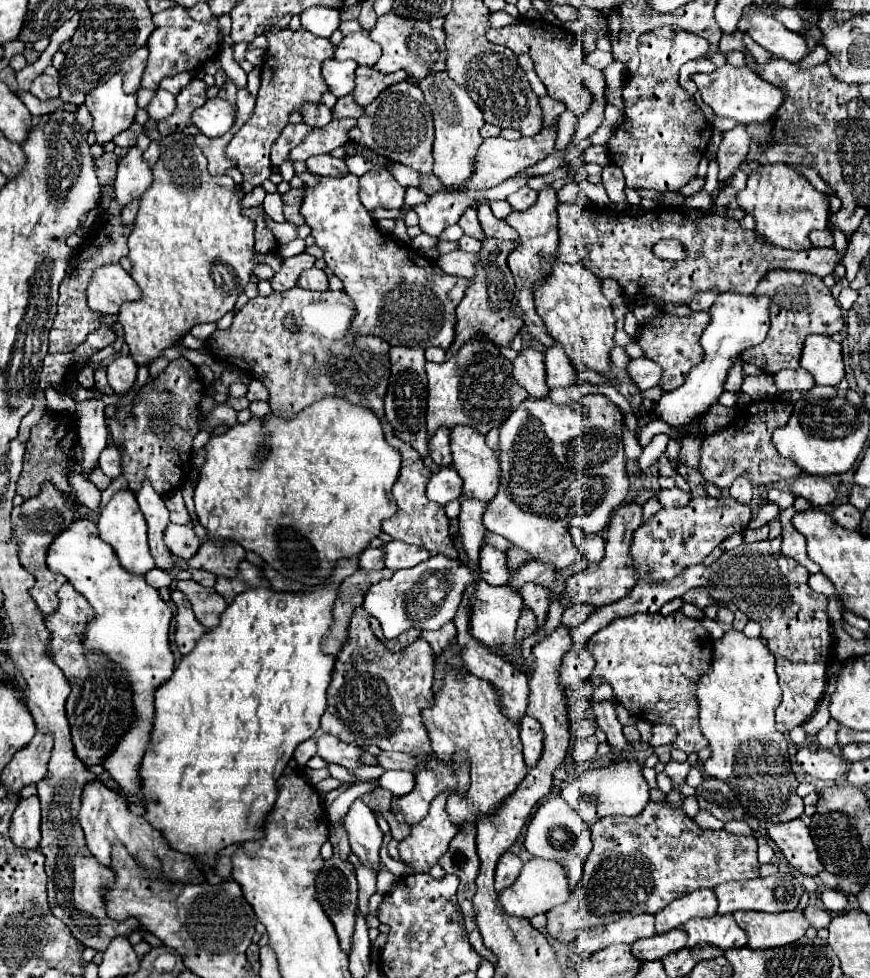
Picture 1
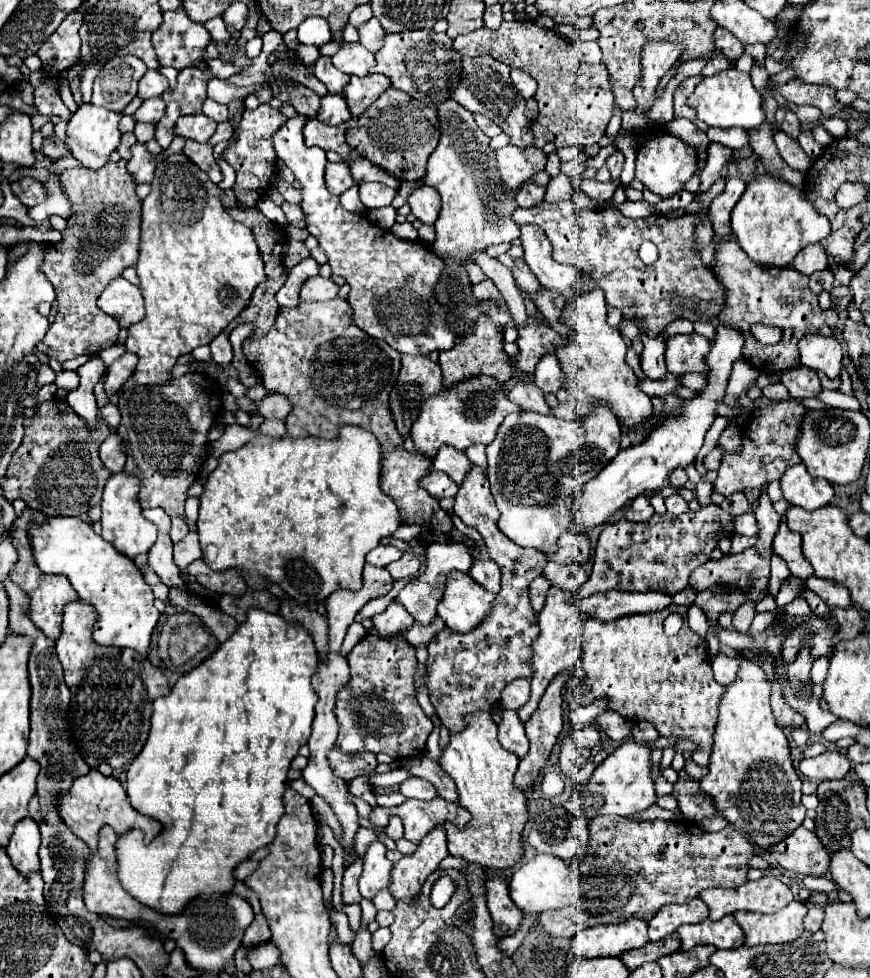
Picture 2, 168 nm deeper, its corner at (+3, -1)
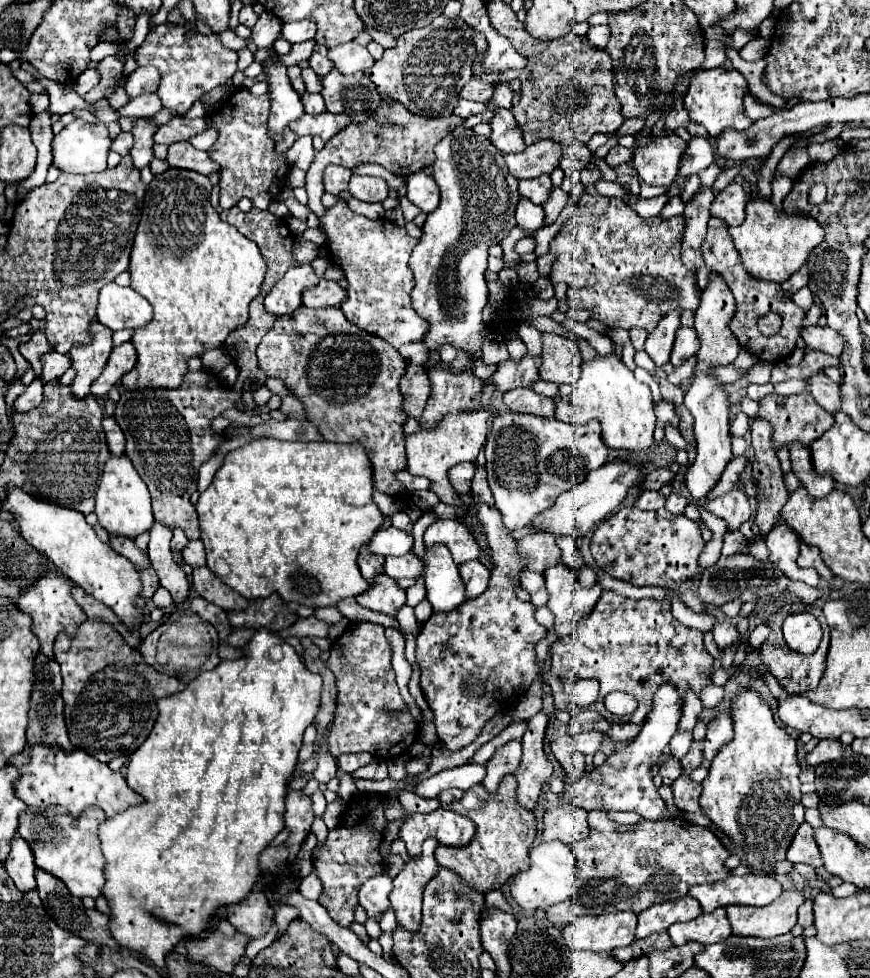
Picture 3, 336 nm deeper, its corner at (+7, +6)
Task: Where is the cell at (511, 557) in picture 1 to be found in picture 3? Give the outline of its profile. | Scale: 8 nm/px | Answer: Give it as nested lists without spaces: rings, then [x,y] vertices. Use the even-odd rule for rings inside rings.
[[[480,505],[476,515],[486,529],[494,553],[496,567],[490,585],[480,597],[464,601],[450,613],[432,613],[416,637],[416,661],[422,671],[420,687],[434,713],[438,739],[450,751],[470,745],[482,733],[488,719],[498,713],[498,707],[524,697],[540,675],[536,643],[546,637],[546,627],[534,619],[536,607],[518,601],[514,595],[510,571],[520,571],[524,557],[520,557],[516,541],[502,525],[502,515],[490,505]]]

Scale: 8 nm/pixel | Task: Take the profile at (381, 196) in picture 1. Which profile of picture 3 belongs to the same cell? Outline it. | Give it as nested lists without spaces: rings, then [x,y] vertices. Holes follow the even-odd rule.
[[[352,175],[350,179],[350,193],[360,199],[360,201],[384,201],[388,197],[388,185],[384,179],[378,177],[362,177],[362,175]]]

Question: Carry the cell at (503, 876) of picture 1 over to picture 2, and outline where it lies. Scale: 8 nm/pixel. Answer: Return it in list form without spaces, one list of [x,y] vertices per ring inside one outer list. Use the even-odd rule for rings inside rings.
[[[500,876],[486,880],[486,896],[490,916],[494,920],[494,934],[498,938],[514,934],[522,922],[522,912],[514,908],[514,902],[508,896],[508,886]]]

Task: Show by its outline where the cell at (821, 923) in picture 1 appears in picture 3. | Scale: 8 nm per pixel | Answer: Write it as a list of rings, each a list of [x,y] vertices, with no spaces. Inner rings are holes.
[[[806,899],[800,909],[798,909],[798,925],[802,927],[812,927],[814,917],[812,917],[812,899]]]

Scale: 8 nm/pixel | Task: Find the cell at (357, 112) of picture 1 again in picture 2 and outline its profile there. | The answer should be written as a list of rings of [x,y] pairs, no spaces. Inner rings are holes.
[[[326,94],[322,98],[322,106],[320,106],[320,112],[318,112],[318,120],[326,122],[326,124],[342,124],[342,122],[348,122],[352,118],[348,106],[346,106],[346,100],[344,96],[340,94]]]

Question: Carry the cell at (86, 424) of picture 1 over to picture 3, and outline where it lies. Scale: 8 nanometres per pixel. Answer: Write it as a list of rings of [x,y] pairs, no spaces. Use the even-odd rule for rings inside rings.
[[[90,323],[90,337],[92,343],[70,349],[72,367],[76,369],[72,393],[78,393],[78,397],[88,395],[86,389],[90,389],[92,381],[98,377],[98,373],[102,373],[102,367],[106,365],[112,351],[112,331],[108,327],[102,327],[102,323]]]

